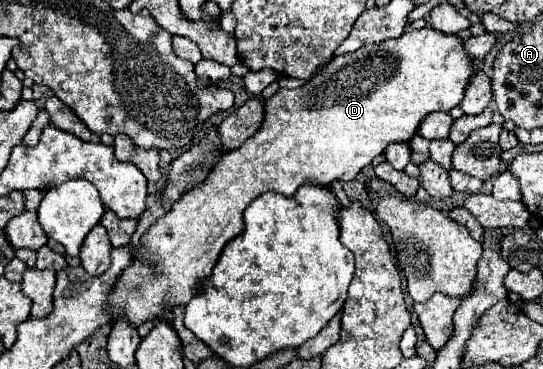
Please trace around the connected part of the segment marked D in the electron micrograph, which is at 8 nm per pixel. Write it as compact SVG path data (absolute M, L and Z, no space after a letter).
M424 26L420 30L406 30L396 40L368 44L352 54L336 56L324 72L314 74L302 88L280 88L264 102L266 116L260 130L240 148L224 154L208 180L184 194L184 198L180 198L180 202L176 202L168 214L158 218L148 234L142 236L140 248L134 248L134 264L122 272L116 290L110 296L114 320L126 314L134 326L140 326L146 320L162 316L164 306L172 310L174 306L188 304L198 286L196 282L210 276L226 242L244 230L242 214L254 198L268 190L290 198L296 188L306 182L328 186L334 180L354 180L356 174L382 154L388 144L410 140L426 114L448 112L458 106L472 74L474 62L464 52L464 40Z

